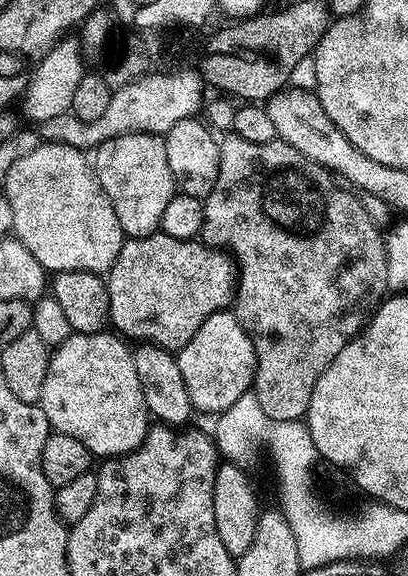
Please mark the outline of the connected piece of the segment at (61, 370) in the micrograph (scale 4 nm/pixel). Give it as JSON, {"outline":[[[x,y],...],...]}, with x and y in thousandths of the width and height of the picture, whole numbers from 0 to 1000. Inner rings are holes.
{"outline":[[[275,575],[176,576],[154,595],[135,601],[118,622],[113,665],[103,665],[93,701],[135,750],[191,762],[191,769],[201,769],[201,776],[223,783],[235,797],[326,786],[358,762],[368,743],[368,719],[348,686],[348,665],[338,665],[338,644],[328,644],[324,606],[301,583]]]}

